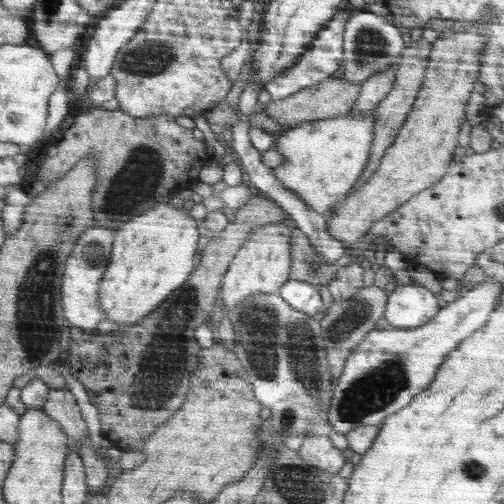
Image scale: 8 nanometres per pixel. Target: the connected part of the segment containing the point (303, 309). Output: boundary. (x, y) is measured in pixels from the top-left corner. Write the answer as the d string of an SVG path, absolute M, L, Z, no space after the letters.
M289 279L278 291L280 297L299 313L316 315L325 308L321 295L312 284Z

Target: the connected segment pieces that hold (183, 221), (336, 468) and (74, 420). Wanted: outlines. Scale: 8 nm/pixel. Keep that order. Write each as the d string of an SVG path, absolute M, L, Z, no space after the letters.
M171 201L156 205L117 231L114 262L102 283L101 302L108 319L117 322L118 329L139 324L191 280L197 270L202 224L189 210L176 207Z
M316 434L304 437L303 444L300 446L298 453L309 465L328 473L339 473L346 462L342 452L343 450L334 447L329 437Z
M69 388L52 390L44 410L50 417L59 420L63 429L76 441L90 438L88 422L84 420L82 410L76 402L75 394Z

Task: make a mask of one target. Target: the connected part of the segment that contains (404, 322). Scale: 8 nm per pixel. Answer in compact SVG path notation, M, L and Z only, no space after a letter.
M411 284L397 287L387 299L386 311L383 317L389 322L389 327L398 329L414 329L429 323L439 311L444 308L444 300L440 299L440 292L432 292L424 286Z

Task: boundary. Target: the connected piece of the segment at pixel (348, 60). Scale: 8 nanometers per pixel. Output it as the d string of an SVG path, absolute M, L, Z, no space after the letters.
M363 9L357 10L346 21L343 34L343 65L344 78L347 78L348 81L362 85L366 79L389 68L390 65L400 63L400 57L402 57L405 47L404 41L399 29L384 22L384 19Z

